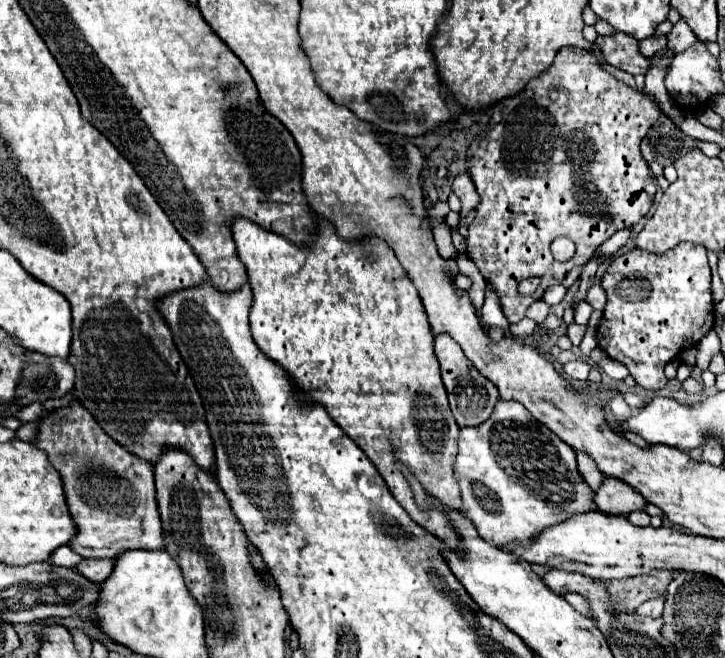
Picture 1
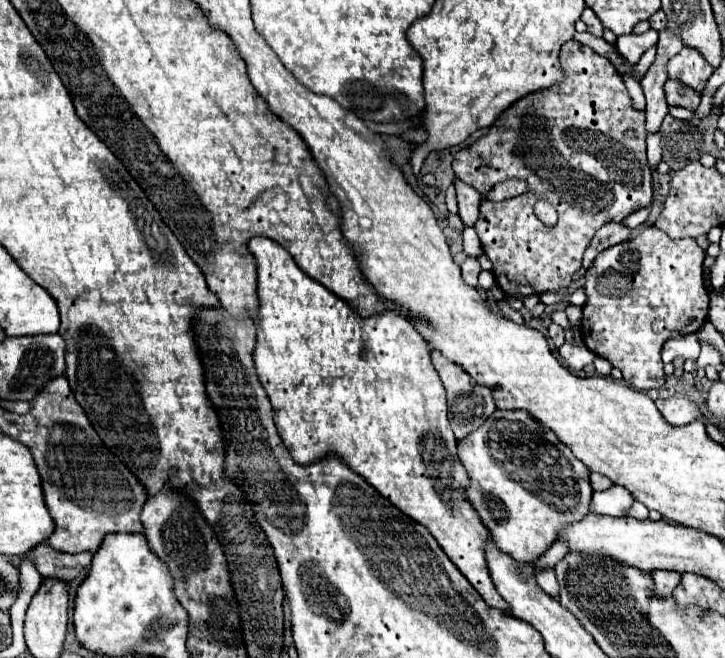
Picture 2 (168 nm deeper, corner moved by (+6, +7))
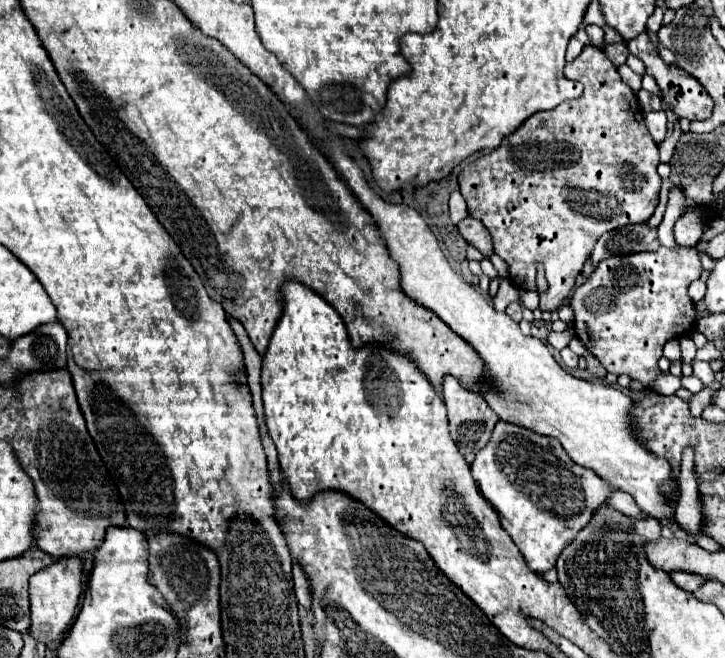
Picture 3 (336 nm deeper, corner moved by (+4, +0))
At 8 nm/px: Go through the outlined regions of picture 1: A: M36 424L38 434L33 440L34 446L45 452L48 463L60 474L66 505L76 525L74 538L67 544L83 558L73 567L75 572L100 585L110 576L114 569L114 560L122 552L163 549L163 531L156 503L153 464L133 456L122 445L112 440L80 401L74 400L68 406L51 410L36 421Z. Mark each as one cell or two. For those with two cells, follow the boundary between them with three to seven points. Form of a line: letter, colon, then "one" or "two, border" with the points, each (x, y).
A: two, border (83, 559), (105, 557), (113, 560)

